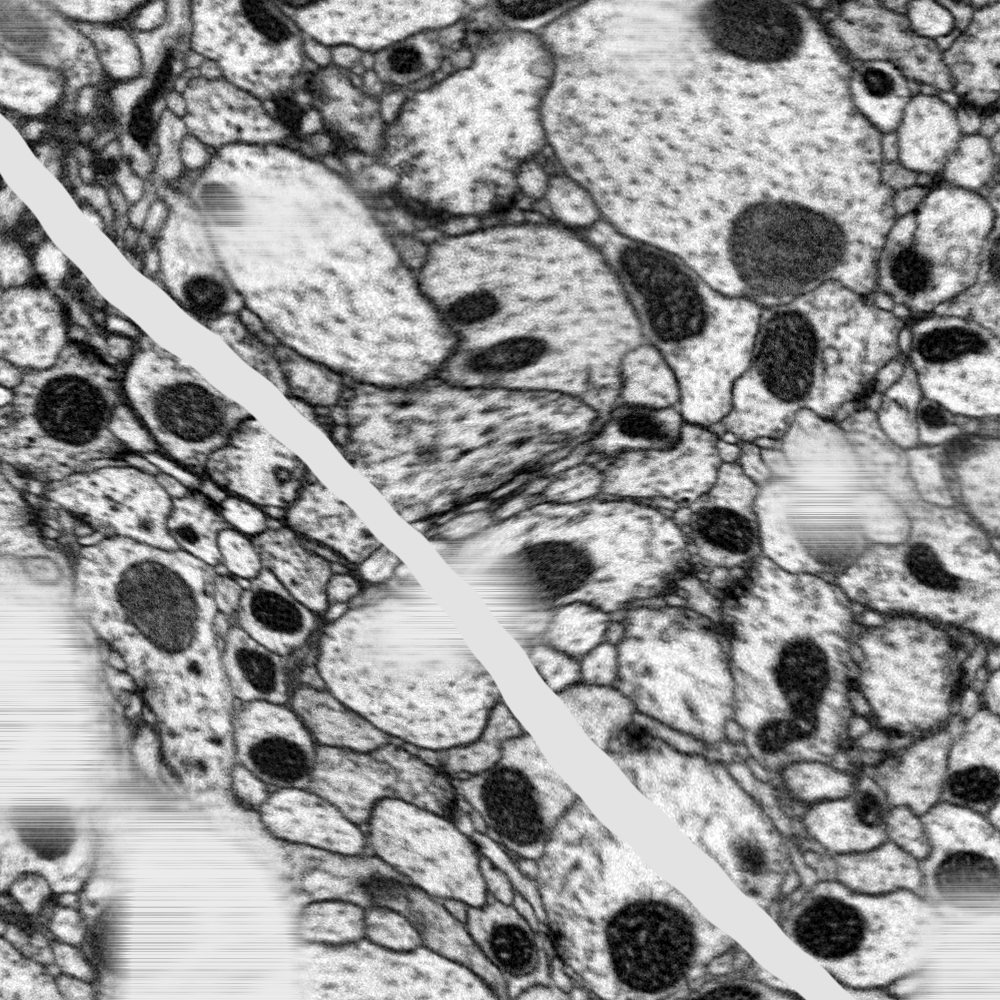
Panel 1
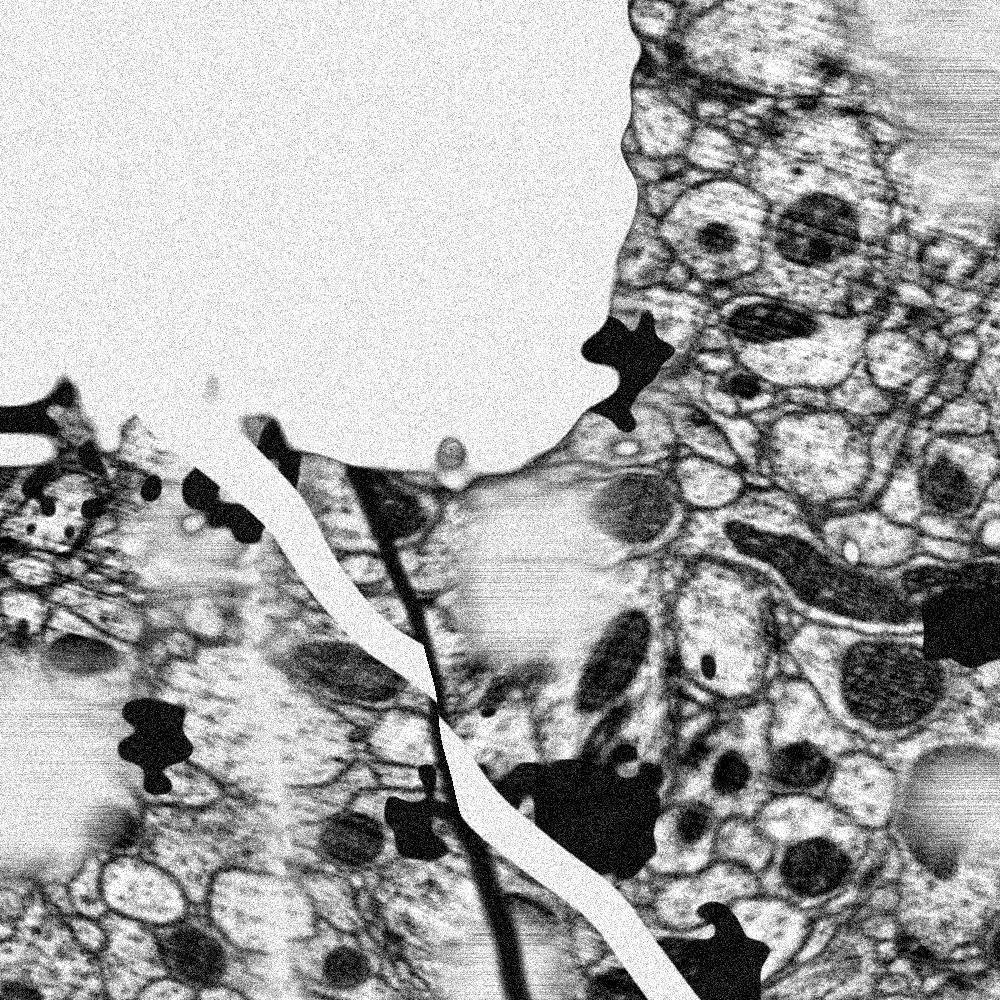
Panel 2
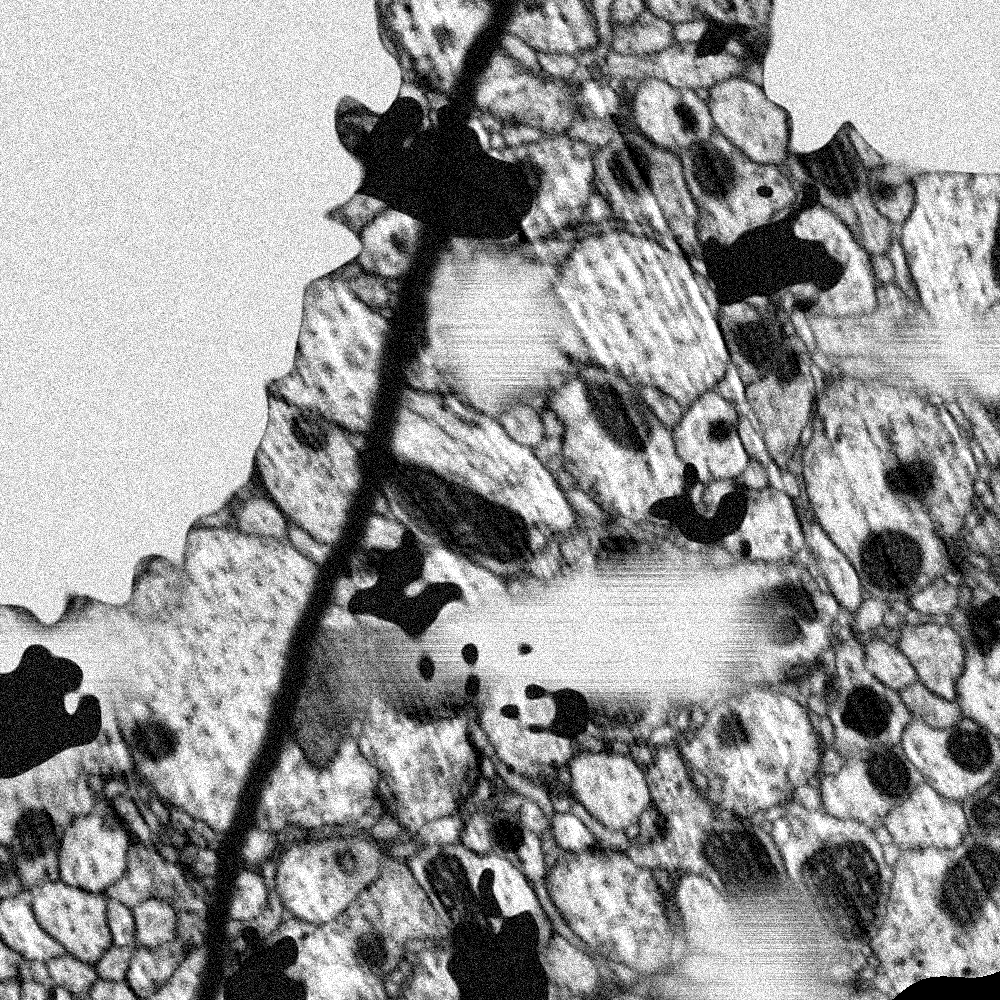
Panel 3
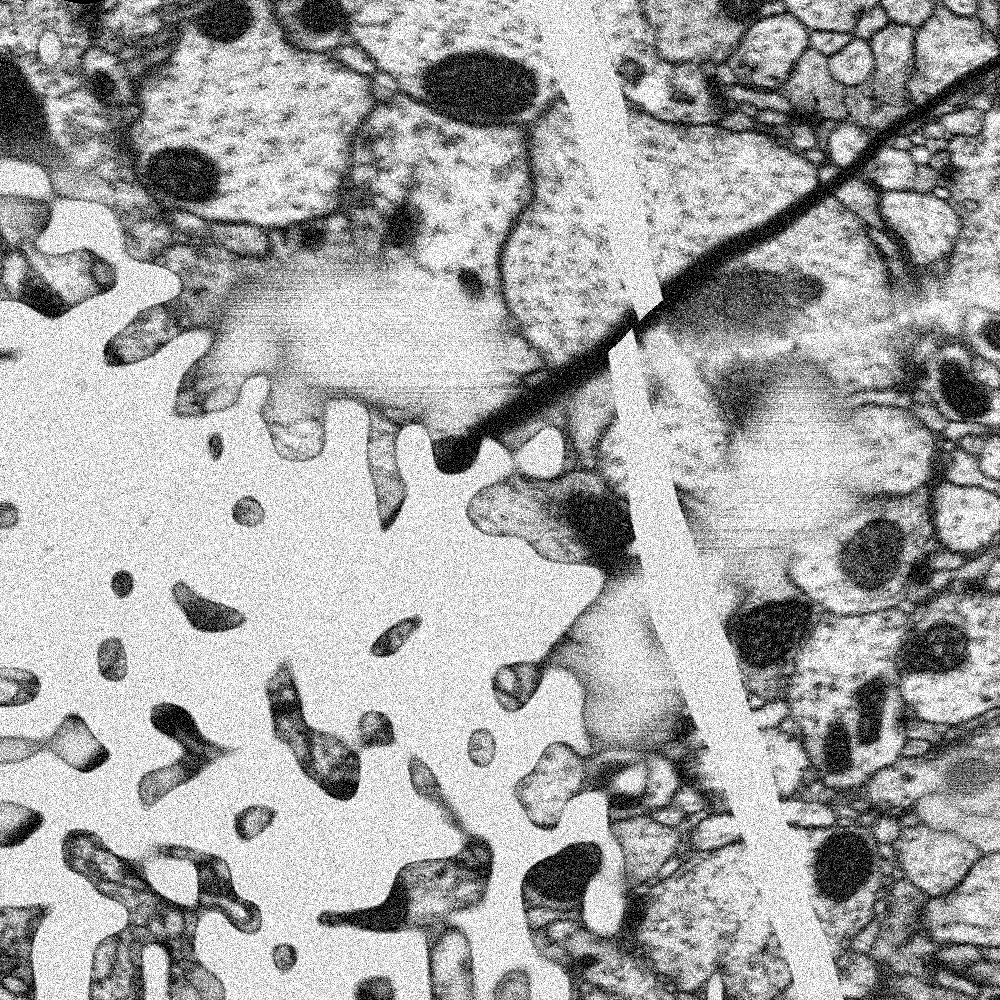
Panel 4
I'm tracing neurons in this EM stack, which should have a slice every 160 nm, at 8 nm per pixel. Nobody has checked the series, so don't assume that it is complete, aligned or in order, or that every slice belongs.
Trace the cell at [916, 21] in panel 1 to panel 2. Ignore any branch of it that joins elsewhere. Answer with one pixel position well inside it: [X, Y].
[652, 19]

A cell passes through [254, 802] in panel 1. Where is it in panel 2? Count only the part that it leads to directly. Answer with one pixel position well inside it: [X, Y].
[85, 893]

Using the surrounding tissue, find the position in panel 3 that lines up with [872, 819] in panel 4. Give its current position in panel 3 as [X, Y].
[861, 607]

